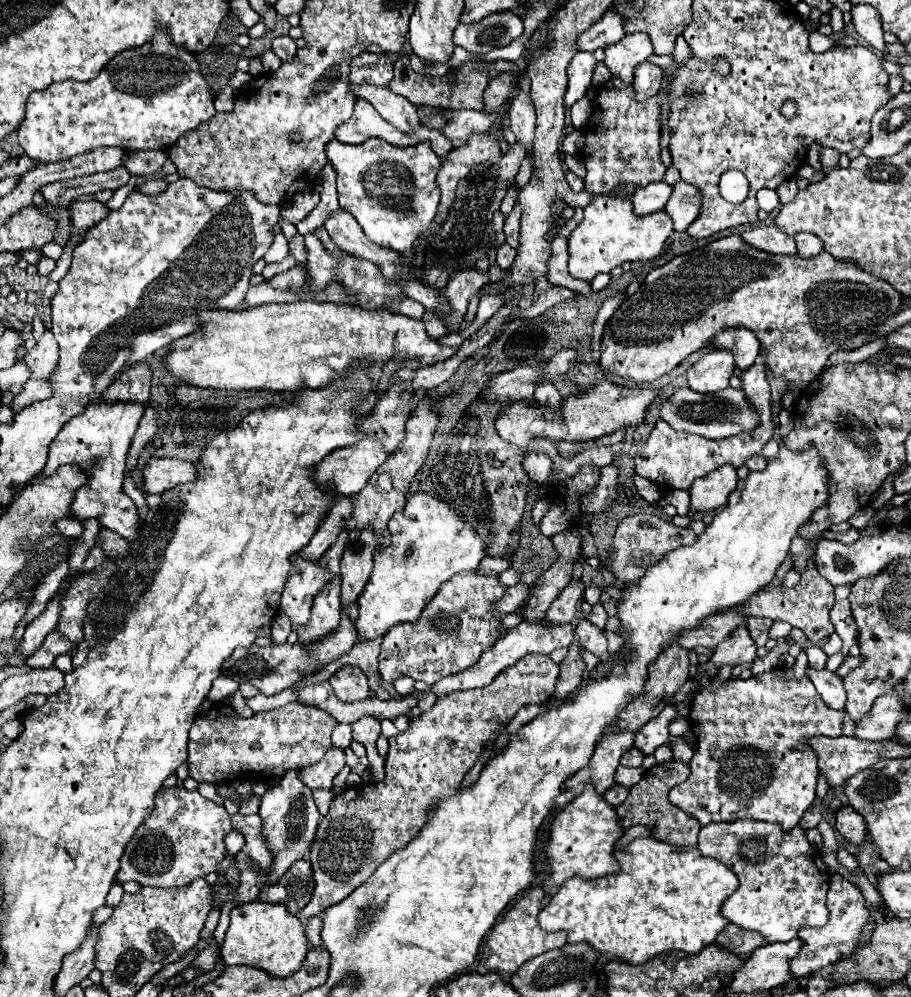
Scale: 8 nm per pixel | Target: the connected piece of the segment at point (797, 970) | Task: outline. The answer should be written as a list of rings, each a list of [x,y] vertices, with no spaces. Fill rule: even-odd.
[[[834,873],[830,877],[830,889],[828,889],[828,907],[830,907],[830,921],[824,927],[802,927],[798,931],[798,937],[802,941],[800,953],[790,961],[790,973],[794,977],[806,977],[854,951],[854,947],[860,941],[862,927],[870,921],[870,913],[866,909],[866,901],[856,885],[852,885],[848,879],[844,879],[840,873]]]

